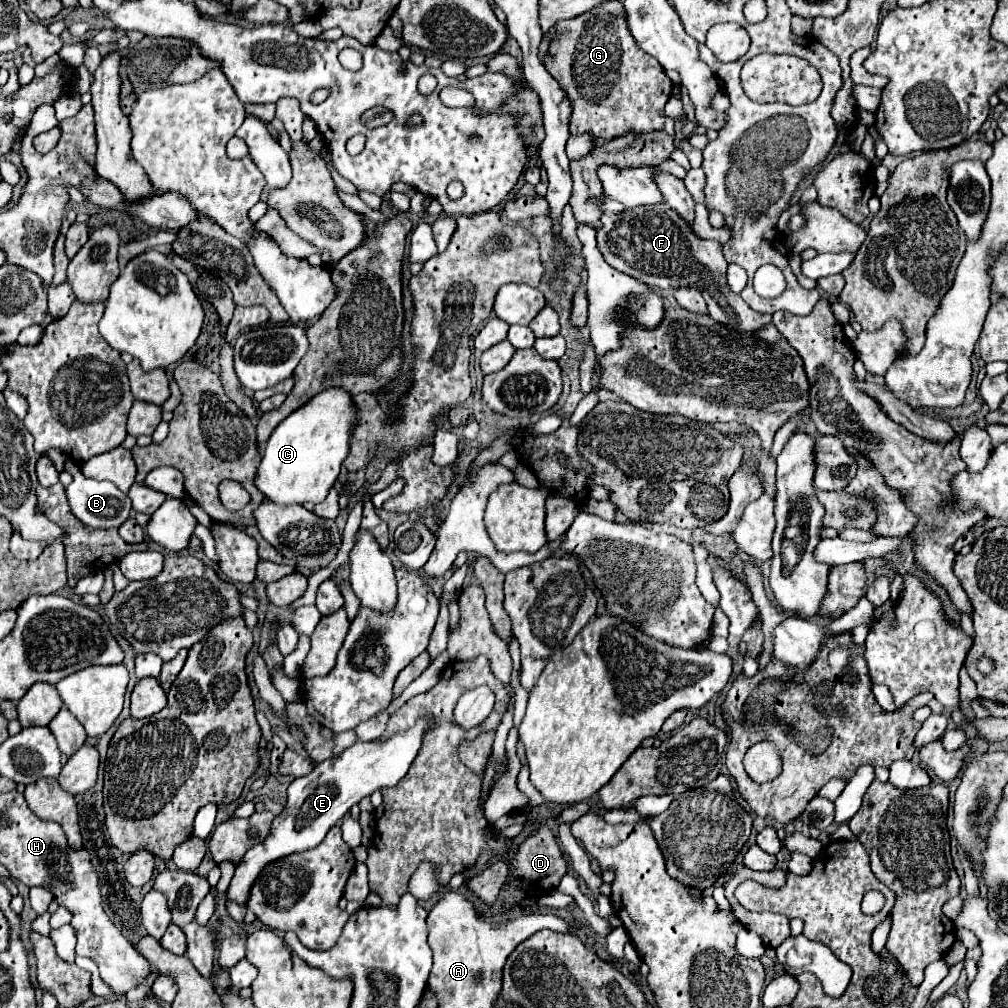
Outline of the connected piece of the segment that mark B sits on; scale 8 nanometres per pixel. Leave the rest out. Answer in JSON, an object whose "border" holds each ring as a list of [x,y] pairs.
{"border":[[[81,472],[67,486],[73,516],[91,528],[119,528],[131,516],[131,500],[111,482],[85,478]]]}

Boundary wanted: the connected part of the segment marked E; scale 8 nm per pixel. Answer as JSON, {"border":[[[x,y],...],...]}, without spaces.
{"border":[[[423,718],[413,728],[399,732],[387,742],[355,742],[343,754],[317,764],[317,768],[313,768],[311,774],[295,778],[287,788],[287,804],[283,812],[275,816],[269,836],[263,842],[249,848],[249,852],[245,852],[245,856],[237,864],[235,876],[227,888],[227,900],[247,906],[253,884],[271,862],[279,860],[281,856],[289,856],[317,846],[319,842],[323,842],[329,828],[335,826],[351,810],[353,804],[357,804],[365,796],[371,796],[379,788],[395,786],[407,774],[413,758],[417,756],[421,748],[421,736],[427,728],[429,720]]]}

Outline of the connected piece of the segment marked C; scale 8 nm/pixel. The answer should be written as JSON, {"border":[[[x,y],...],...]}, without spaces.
{"border":[[[335,386],[319,392],[273,430],[257,470],[257,488],[277,504],[317,504],[325,500],[341,472],[343,460],[349,456],[349,444],[357,422],[359,408],[347,390]]]}

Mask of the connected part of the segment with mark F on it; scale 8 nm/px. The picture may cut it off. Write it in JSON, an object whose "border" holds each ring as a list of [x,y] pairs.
{"border":[[[667,202],[653,204],[653,206],[637,206],[637,212],[625,210],[619,214],[601,214],[599,218],[601,228],[597,230],[597,246],[609,266],[615,270],[629,274],[647,286],[653,286],[657,290],[671,290],[671,288],[697,288],[703,298],[707,300],[709,314],[713,320],[721,326],[727,326],[733,332],[739,334],[755,334],[763,330],[767,324],[771,324],[771,314],[761,314],[755,310],[749,310],[749,306],[743,302],[743,298],[735,292],[731,292],[727,284],[727,262],[723,258],[721,246],[715,240],[705,240],[695,234],[691,224],[681,218]]]}

